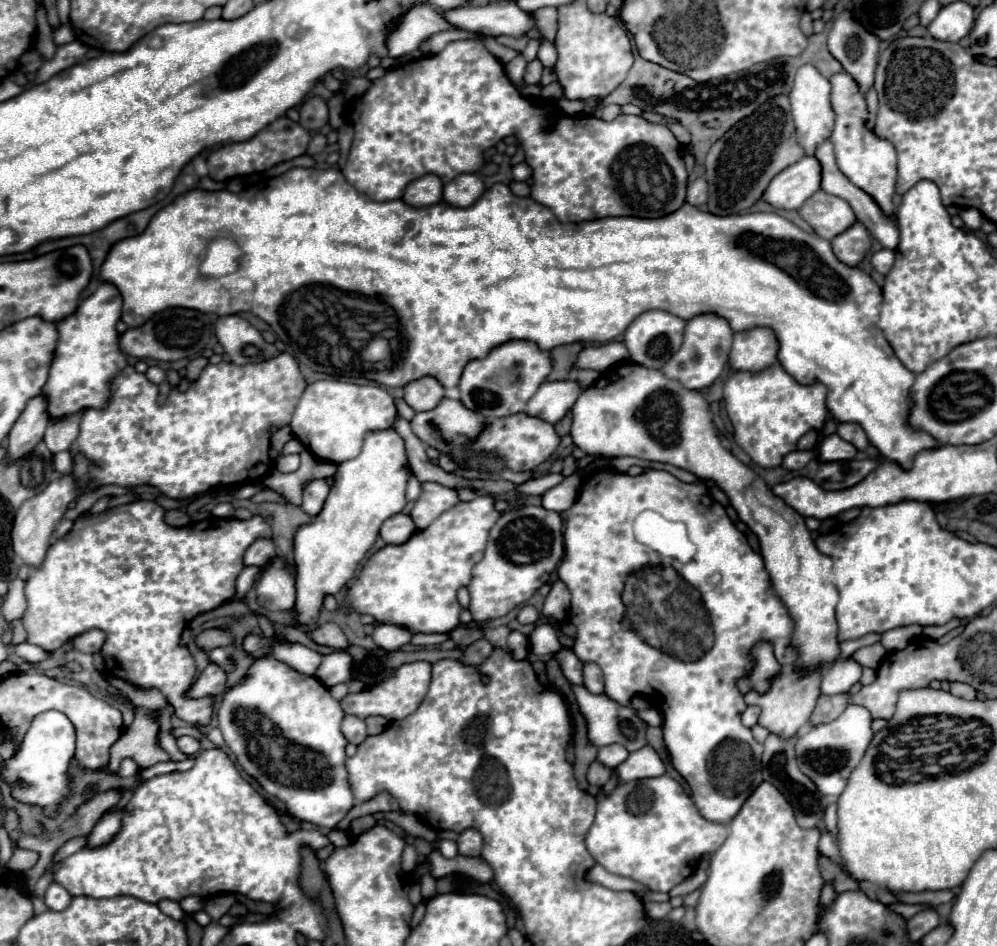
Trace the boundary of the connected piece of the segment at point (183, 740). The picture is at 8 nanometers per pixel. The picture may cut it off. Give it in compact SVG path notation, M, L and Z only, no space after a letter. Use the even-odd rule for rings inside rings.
M180 736L180 738L178 738L178 748L180 748L186 756L192 756L192 754L196 754L196 752L200 750L200 742L198 742L196 738L192 738L192 736Z

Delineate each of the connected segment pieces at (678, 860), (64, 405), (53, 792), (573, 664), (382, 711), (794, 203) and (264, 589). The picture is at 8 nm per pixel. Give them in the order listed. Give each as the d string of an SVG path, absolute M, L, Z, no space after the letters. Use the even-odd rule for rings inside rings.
M670 776L618 784L610 794L598 792L596 816L584 838L592 858L608 872L646 884L654 892L670 892L688 878L702 854L714 854L728 828L704 820L692 798Z
M102 282L100 288L80 302L78 310L60 320L58 342L54 350L54 360L50 366L50 376L42 394L48 398L48 414L52 418L66 416L80 408L104 408L110 398L110 380L126 366L126 356L118 346L116 322L120 320L122 298L116 286Z
M56 710L38 714L28 734L24 736L20 750L10 760L4 762L4 772L2 772L4 780L10 784L22 780L26 784L14 788L14 798L44 806L44 812L50 816L54 812L54 806L58 806L58 802L70 792L68 766L70 760L74 758L74 742L76 742L76 732L66 714Z
M560 648L554 658L560 664L562 674L568 678L572 684L582 684L582 662L576 658L576 654L570 648Z
M410 662L410 664L402 664L400 668L396 668L392 672L390 678L382 680L380 684L374 684L368 690L356 692L356 694L346 694L340 700L340 706L346 714L358 716L358 718L368 718L368 716L384 716L386 720L402 720L408 714L412 714L420 702L424 700L426 692L428 692L428 684L430 684L430 662Z
M804 156L770 182L762 200L774 208L798 210L816 190L820 190L820 162L814 156Z
M274 558L268 568L262 570L264 574L256 582L258 604L272 612L288 612L296 604L296 586L294 578L286 572L284 562Z

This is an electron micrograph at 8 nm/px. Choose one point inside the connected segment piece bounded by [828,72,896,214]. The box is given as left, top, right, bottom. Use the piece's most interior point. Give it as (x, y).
(869, 161)

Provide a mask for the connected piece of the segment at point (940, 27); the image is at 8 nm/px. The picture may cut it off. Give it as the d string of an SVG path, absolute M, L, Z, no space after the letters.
M952 2L944 6L928 26L928 34L936 40L958 42L974 24L974 8L966 2Z

